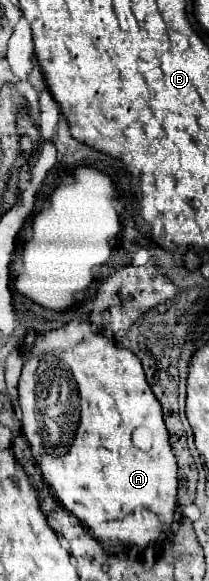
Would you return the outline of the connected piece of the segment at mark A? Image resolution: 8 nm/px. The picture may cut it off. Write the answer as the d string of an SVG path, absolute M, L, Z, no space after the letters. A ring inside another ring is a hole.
M72 320L58 330L42 332L36 336L22 368L18 402L22 410L22 432L32 446L32 456L38 460L42 476L62 506L84 522L108 552L116 554L130 546L144 550L148 544L162 544L166 540L174 522L178 468L160 402L154 398L140 358L134 352L118 350L106 336L92 332L92 324L84 320ZM102 532L118 532L118 538L106 538Z

